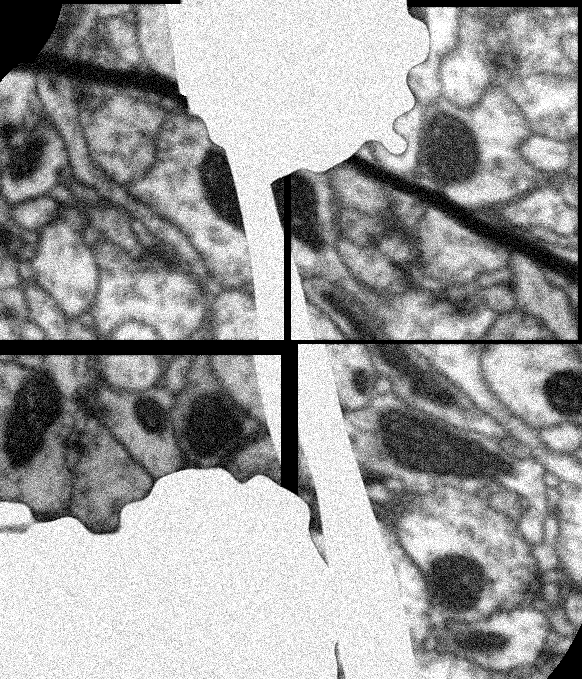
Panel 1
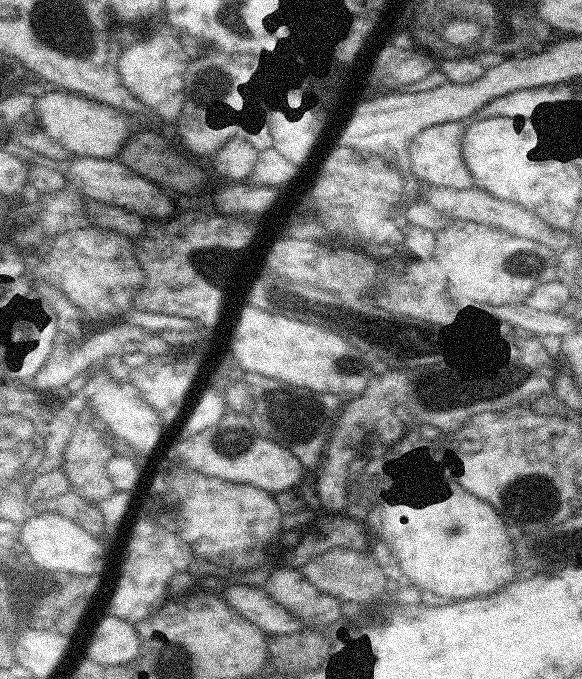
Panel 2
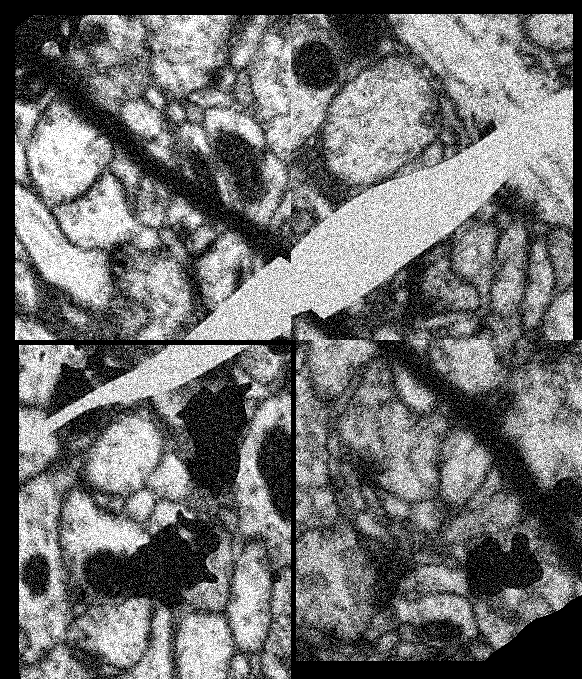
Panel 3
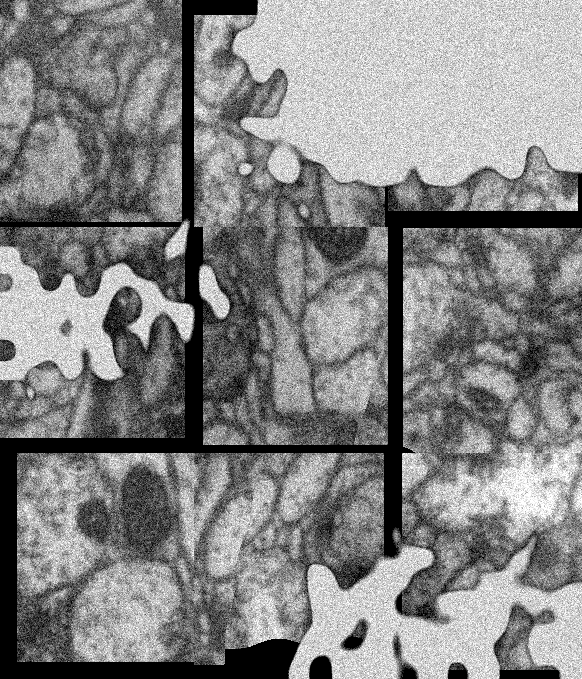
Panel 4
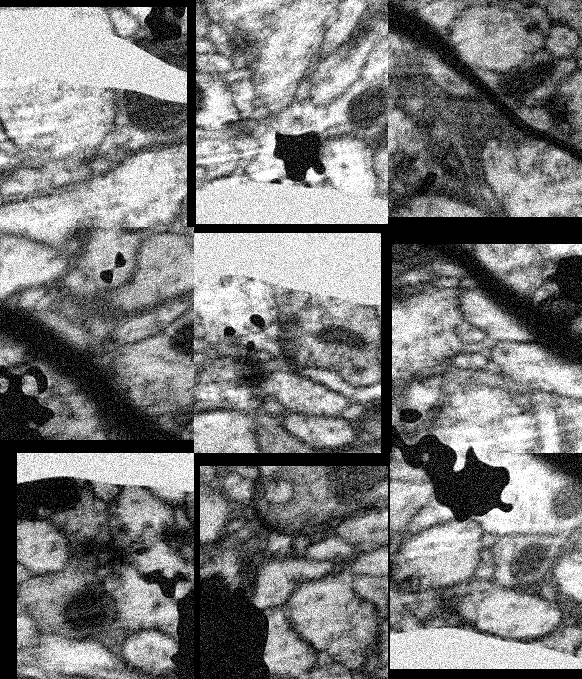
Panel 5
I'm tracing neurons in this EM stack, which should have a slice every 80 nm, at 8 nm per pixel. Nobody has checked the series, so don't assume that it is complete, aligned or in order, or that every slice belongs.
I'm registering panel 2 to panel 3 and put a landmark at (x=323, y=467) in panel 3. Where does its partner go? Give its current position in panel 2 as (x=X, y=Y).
(x=203, y=315)

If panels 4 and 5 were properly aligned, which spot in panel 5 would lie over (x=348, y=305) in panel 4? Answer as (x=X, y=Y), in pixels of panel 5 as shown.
(x=350, y=627)

